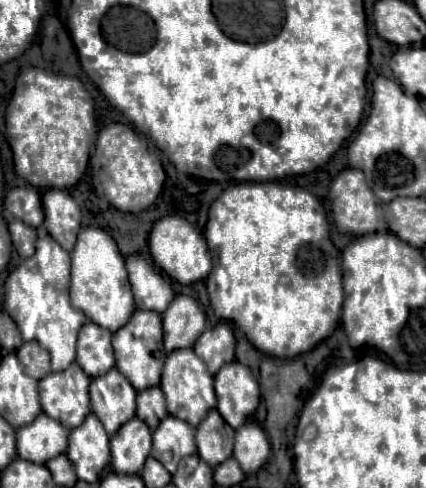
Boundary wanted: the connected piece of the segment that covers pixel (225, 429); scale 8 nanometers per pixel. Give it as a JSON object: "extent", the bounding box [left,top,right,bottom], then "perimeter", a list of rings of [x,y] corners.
{"extent":[196,409,234,467],"perimeter":[[[214,409],[196,427],[196,445],[200,459],[206,461],[210,467],[218,467],[228,457],[232,457],[234,429]]]}

